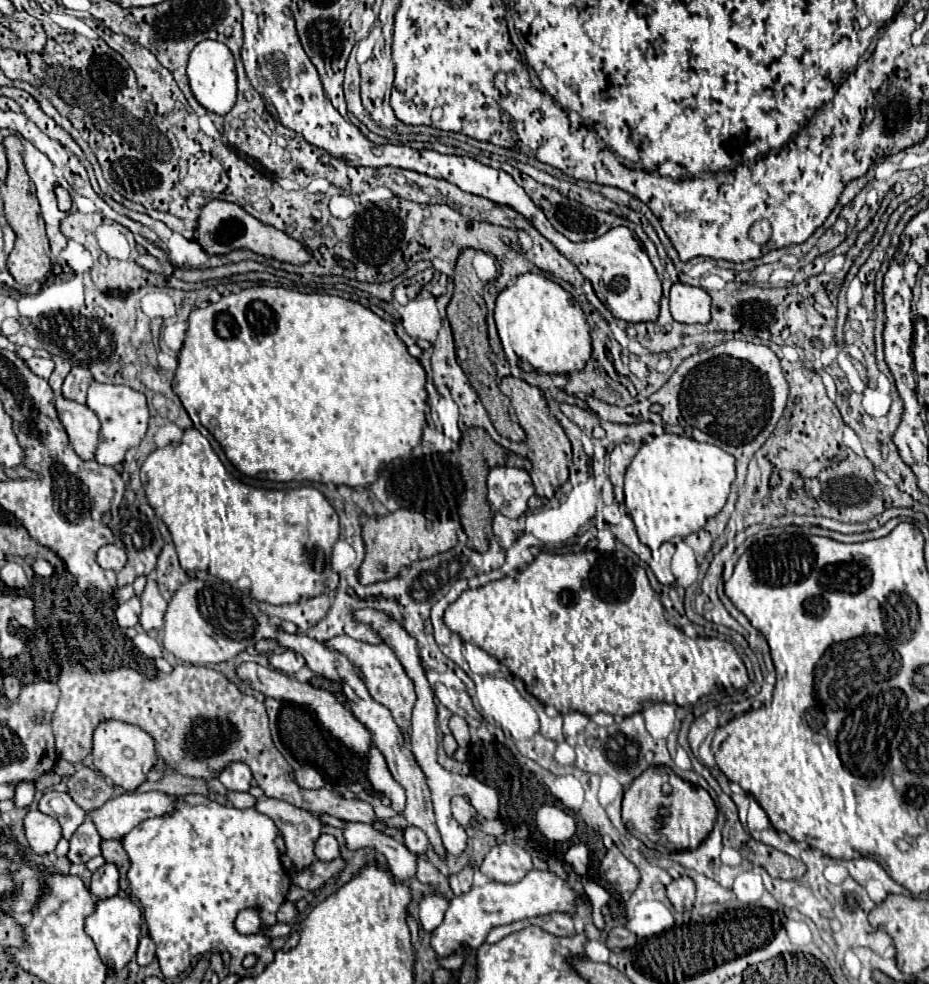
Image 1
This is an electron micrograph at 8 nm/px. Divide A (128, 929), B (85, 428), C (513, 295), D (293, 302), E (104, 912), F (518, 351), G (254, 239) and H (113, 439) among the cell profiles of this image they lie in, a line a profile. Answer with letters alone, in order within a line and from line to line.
A E
B
C F
D
G
H

